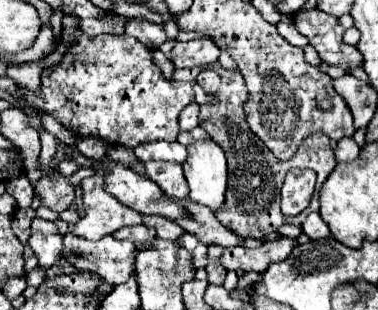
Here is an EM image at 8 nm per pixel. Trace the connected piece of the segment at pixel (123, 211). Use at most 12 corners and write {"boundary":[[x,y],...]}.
{"boundary":[[103,176],[81,182],[83,218],[71,234],[101,240],[141,214],[103,190]]}

